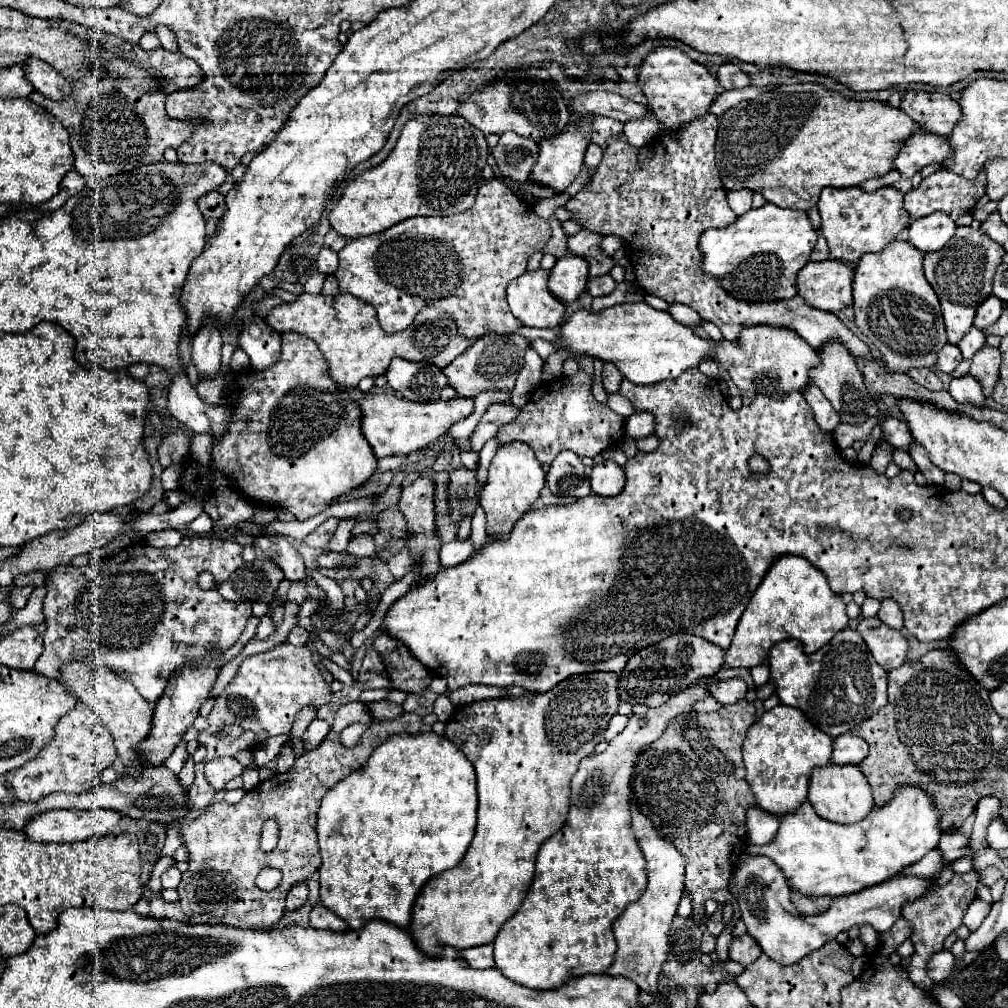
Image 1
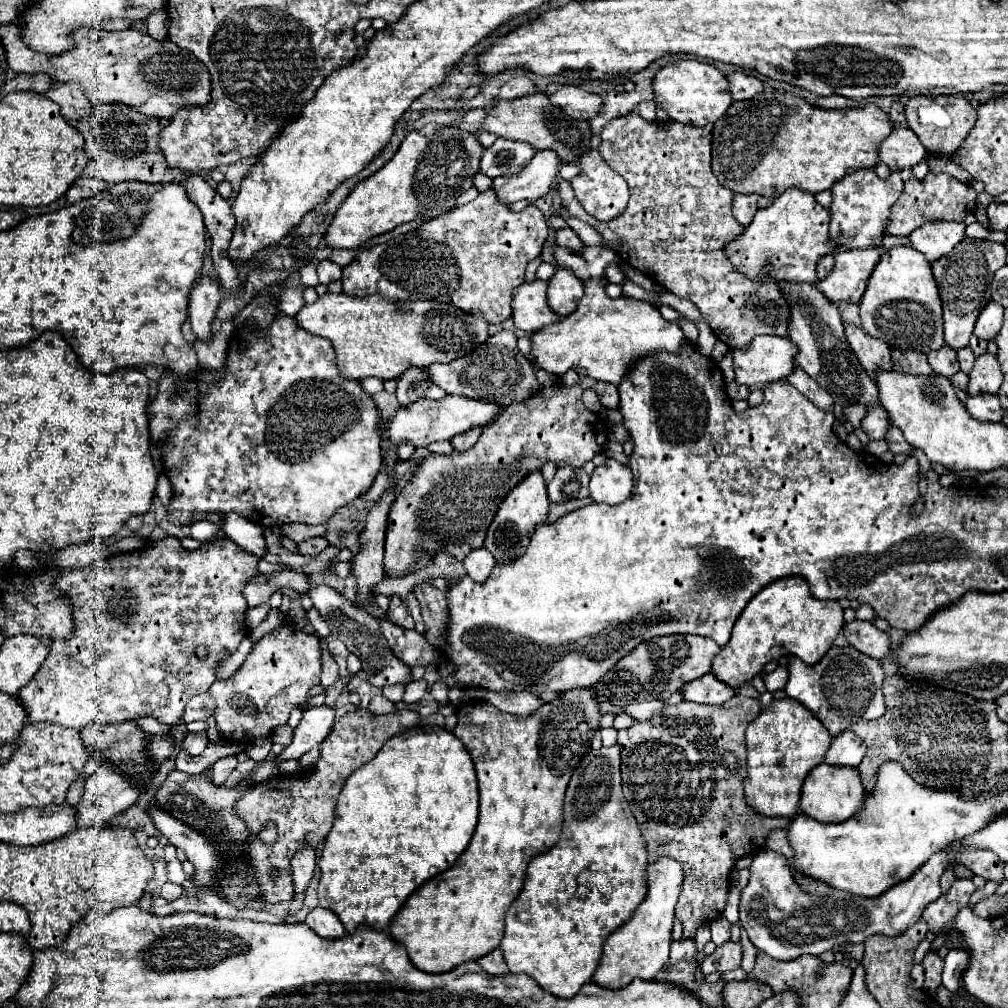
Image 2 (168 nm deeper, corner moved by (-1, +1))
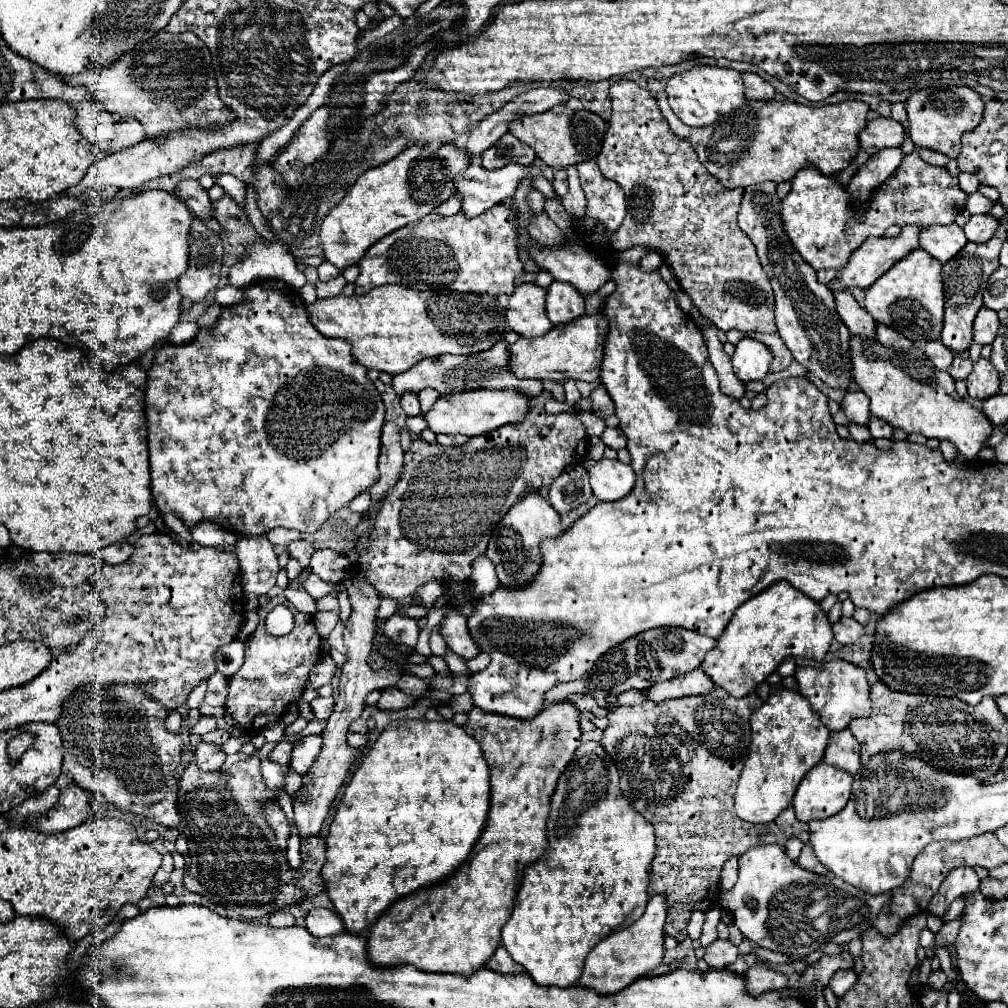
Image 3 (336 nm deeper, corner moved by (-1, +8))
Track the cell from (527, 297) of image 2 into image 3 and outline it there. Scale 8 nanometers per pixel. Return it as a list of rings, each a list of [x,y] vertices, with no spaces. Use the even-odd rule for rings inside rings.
[[[520,284],[510,296],[506,322],[510,330],[524,338],[544,336],[552,330],[552,324],[546,316],[546,290],[536,284]]]

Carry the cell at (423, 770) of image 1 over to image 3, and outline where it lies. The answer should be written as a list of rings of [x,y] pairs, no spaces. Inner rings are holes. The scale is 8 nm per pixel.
[[[406,718],[390,722],[346,784],[346,796],[338,804],[326,838],[328,848],[322,878],[348,932],[358,934],[366,930],[396,900],[452,876],[480,840],[488,822],[488,810],[490,770],[478,742],[462,726],[450,720],[428,722]]]

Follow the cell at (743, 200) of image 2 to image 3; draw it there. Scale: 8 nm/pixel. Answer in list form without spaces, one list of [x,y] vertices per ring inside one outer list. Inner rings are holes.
[[[762,182],[744,188],[738,226],[756,246],[760,264],[772,284],[778,334],[784,340],[786,348],[792,352],[794,360],[798,360],[824,384],[832,388],[848,388],[848,384],[852,382],[848,352],[850,332],[836,312],[832,290],[816,280],[816,270],[796,252],[796,248],[788,240],[782,226],[780,204],[782,200],[776,196],[774,182]]]

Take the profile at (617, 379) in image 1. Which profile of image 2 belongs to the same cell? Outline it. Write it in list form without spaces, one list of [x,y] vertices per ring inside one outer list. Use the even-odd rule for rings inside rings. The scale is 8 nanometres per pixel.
[[[596,383],[596,393],[602,401],[604,407],[610,407],[610,409],[616,409],[618,407],[618,387],[612,385],[612,383]]]

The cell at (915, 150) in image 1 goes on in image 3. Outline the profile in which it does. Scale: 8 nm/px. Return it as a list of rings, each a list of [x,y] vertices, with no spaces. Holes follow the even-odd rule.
[[[874,118],[860,132],[858,142],[860,142],[860,148],[864,152],[874,154],[874,152],[884,150],[884,148],[902,146],[904,136],[906,136],[904,126],[898,124],[896,120],[892,120],[892,118]]]

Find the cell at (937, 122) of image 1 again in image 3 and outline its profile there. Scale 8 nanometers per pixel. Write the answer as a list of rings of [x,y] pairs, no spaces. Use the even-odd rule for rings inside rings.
[[[952,88],[952,90],[916,90],[906,100],[906,112],[908,112],[908,124],[910,124],[910,138],[916,148],[932,148],[936,152],[946,154],[948,158],[956,158],[960,154],[960,138],[964,132],[970,132],[980,124],[980,118],[984,116],[984,102],[982,96],[968,88]],[[940,98],[938,102],[934,100]]]

